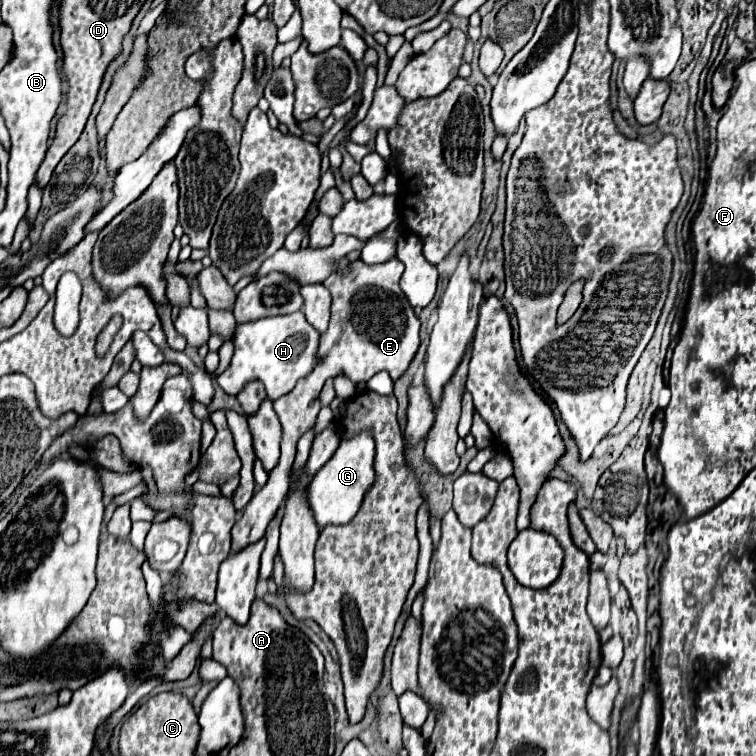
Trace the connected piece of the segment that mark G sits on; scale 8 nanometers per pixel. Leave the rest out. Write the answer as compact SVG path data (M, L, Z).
M361 432L349 440L343 438L333 458L311 478L305 492L309 508L313 510L319 528L325 528L327 524L345 524L357 514L365 492L375 480L373 456L375 456L375 442L369 432Z

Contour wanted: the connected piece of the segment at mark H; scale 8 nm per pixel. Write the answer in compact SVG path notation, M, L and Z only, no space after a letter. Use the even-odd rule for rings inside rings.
M293 312L289 316L267 316L255 322L239 324L233 340L235 340L235 354L229 368L217 378L219 386L227 394L237 394L245 382L261 380L265 384L267 396L277 400L285 392L293 390L301 376L307 376L317 364L317 340L319 332L307 322L303 312Z

